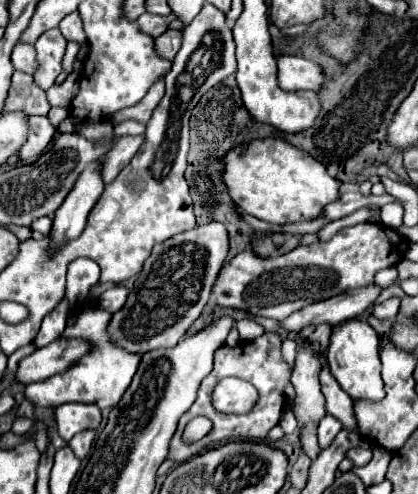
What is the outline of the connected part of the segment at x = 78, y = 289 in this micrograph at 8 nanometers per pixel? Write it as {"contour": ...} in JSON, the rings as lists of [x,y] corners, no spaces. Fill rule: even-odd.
{"contour":[[[77,258],[67,268],[67,292],[69,306],[79,306],[93,284],[99,282],[99,266],[91,258]]]}

